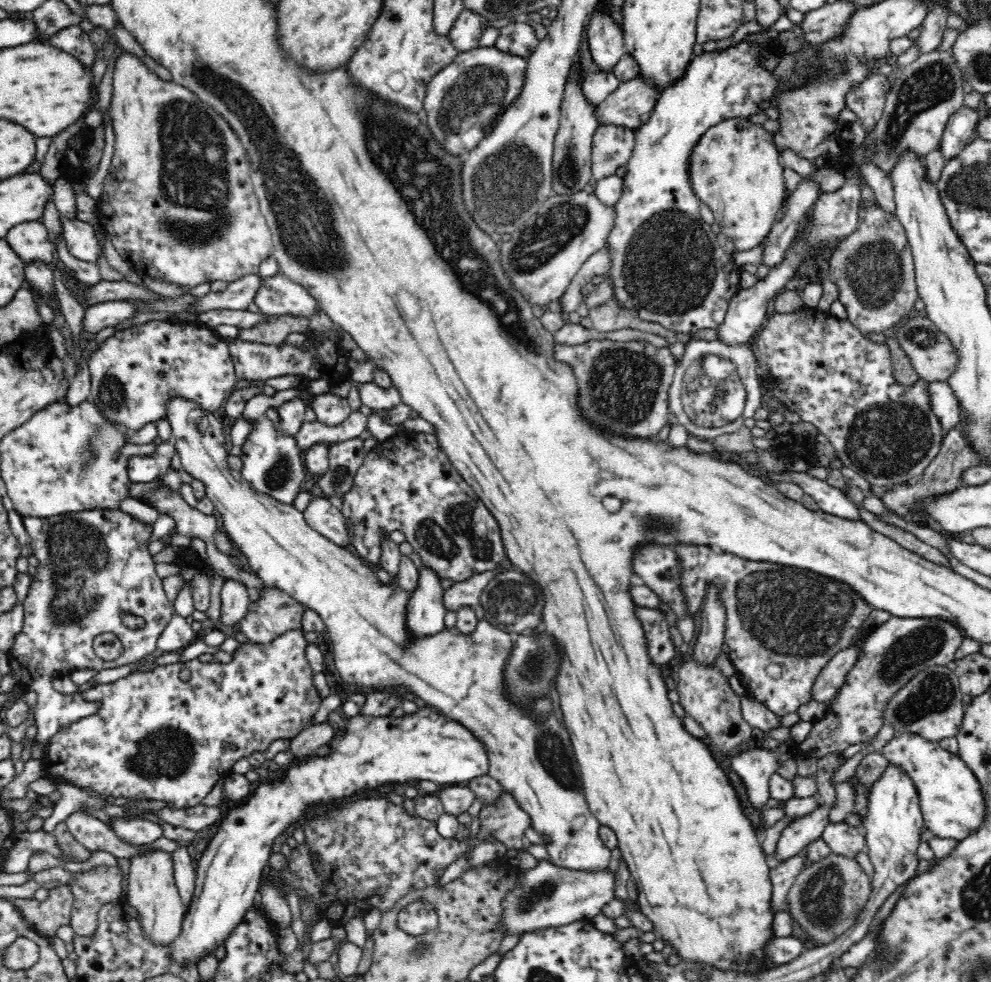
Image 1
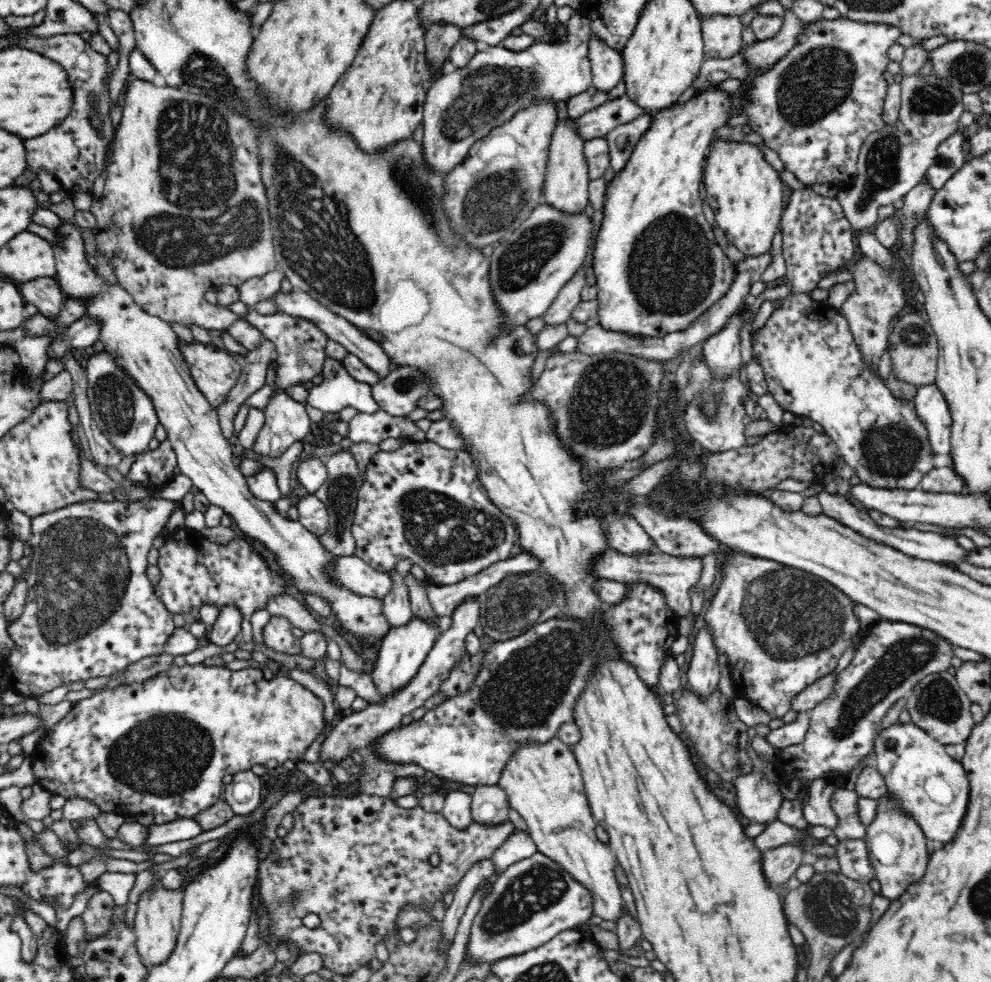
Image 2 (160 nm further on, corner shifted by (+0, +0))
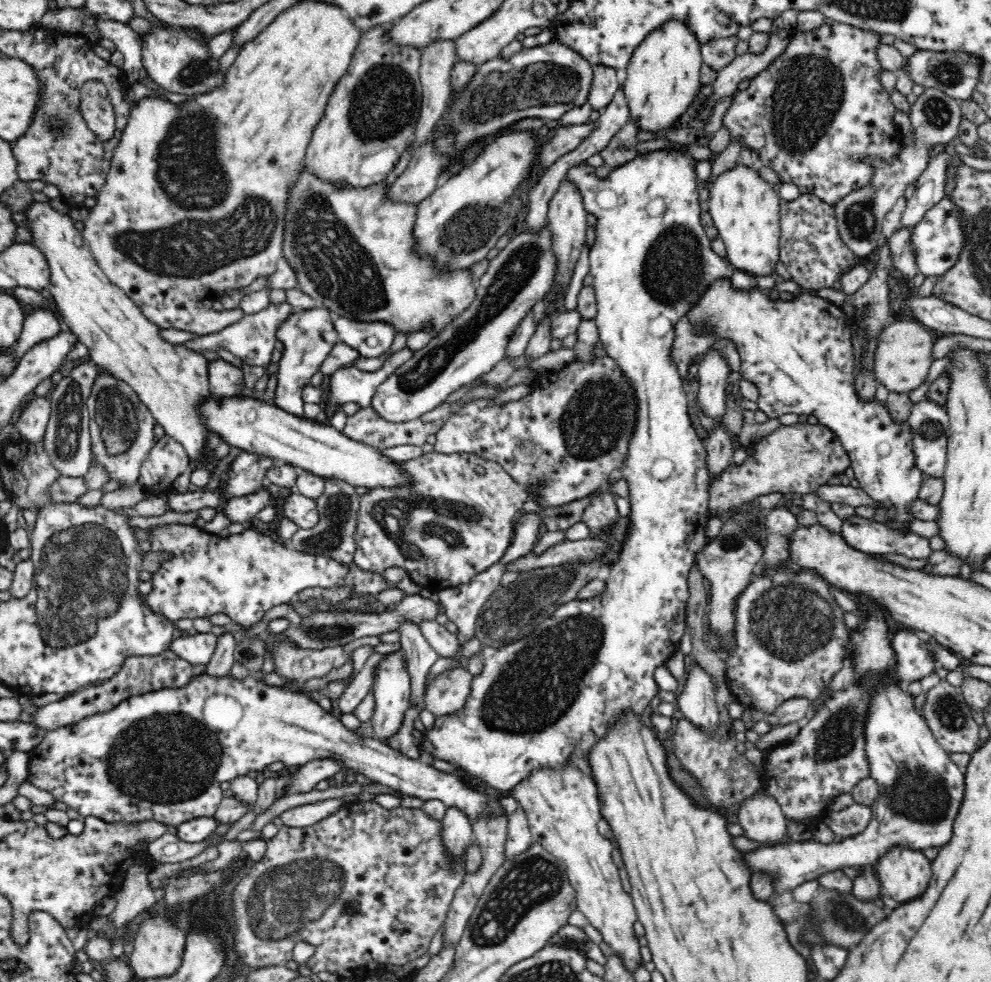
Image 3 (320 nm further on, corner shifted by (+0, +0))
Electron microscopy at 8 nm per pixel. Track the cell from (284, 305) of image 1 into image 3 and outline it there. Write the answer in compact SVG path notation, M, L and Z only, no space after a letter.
M334 315L339 340L357 350L364 358L382 356L390 351L394 336L398 333L393 324L385 320L360 322Z

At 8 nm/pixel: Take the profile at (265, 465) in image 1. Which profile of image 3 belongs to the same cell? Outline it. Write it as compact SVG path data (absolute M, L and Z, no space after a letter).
M268 486L257 493L248 496L234 497L226 502L222 508L223 515L229 520L230 524L240 523L245 525L252 520L262 508L268 506L270 500L271 487Z

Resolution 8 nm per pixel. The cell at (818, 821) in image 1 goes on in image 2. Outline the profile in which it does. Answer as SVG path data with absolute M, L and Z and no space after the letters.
M785 844L766 852L762 855L762 871L770 886L775 888L790 880L798 867L806 861L800 845Z

